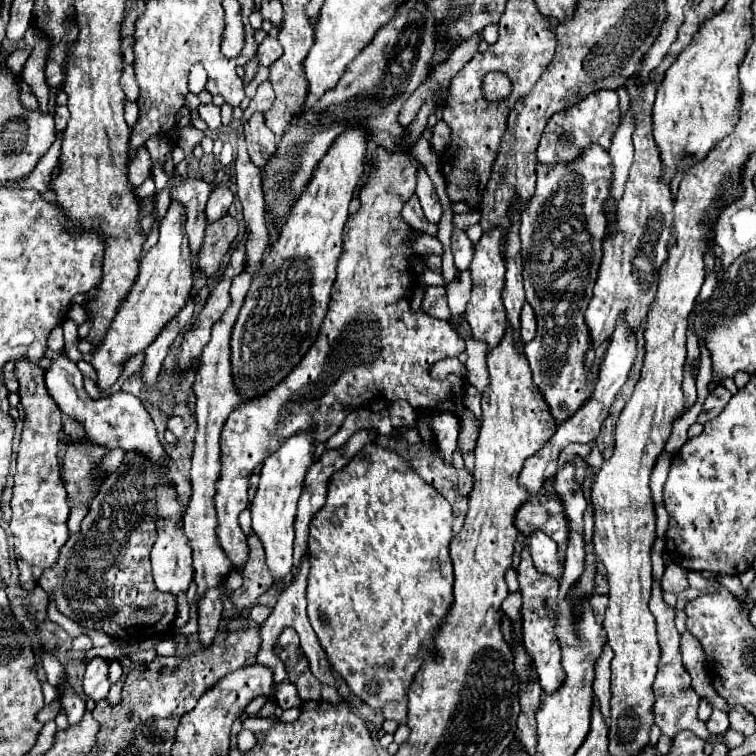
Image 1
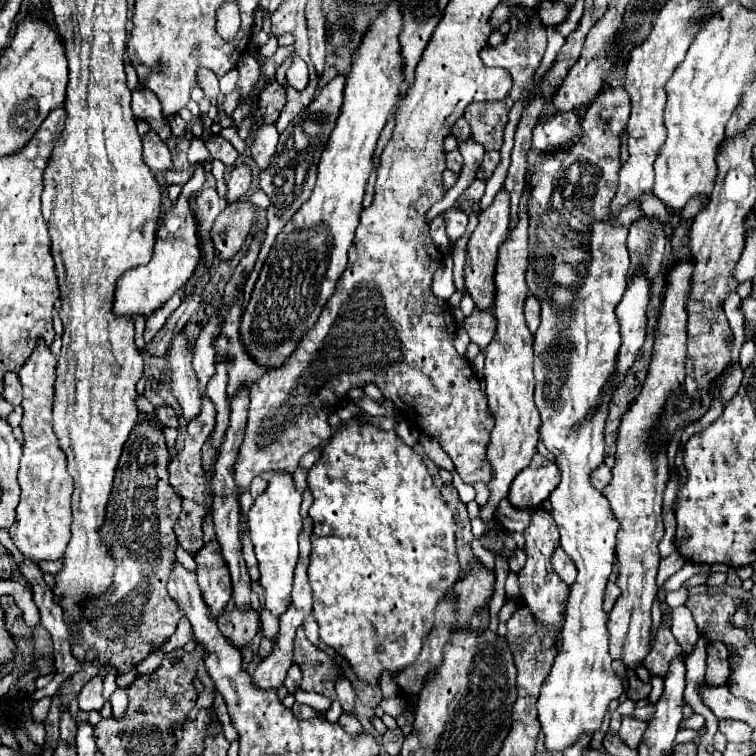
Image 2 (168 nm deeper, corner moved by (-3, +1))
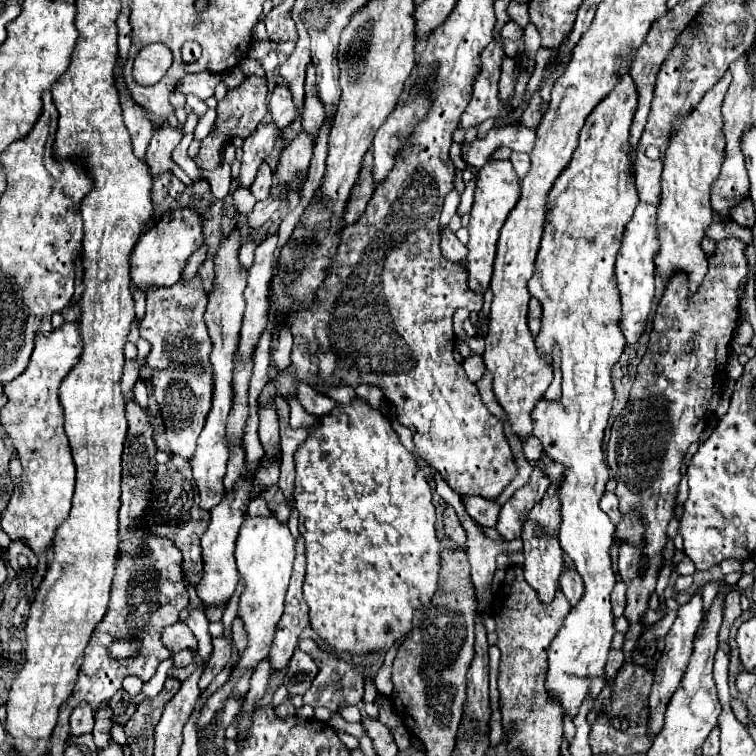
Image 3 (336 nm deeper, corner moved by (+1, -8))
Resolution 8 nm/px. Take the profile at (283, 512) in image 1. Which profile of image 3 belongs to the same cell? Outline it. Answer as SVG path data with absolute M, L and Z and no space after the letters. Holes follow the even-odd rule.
M272 513L270 517L248 517L244 525L240 527L240 535L236 541L236 565L242 575L244 591L240 595L240 605L238 605L238 615L244 623L244 631L248 635L248 645L232 671L230 679L216 691L212 693L206 703L200 709L196 729L198 733L204 733L204 739L214 739L214 731L208 731L208 727L214 723L216 713L224 709L224 701L228 697L242 699L248 689L250 689L250 677L260 661L268 657L268 649L276 631L276 623L280 621L284 613L284 595L288 589L288 581L292 575L292 563L294 563L294 537L290 529L282 523L278 523L276 515Z

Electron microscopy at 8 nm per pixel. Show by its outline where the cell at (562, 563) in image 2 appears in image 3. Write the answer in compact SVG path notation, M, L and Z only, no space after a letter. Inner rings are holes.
M566 569L562 573L562 577L560 577L560 585L562 585L562 593L568 597L570 605L574 607L576 601L580 601L580 597L584 595L584 581L582 581L582 577L576 571Z

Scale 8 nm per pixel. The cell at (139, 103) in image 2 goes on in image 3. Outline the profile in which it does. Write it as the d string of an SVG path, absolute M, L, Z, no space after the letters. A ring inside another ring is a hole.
M162 127L160 131L154 131L154 137L146 151L146 163L150 165L154 177L162 175L164 171L172 170L185 186L189 186L194 181L170 159L174 147L182 141L182 137L184 137L184 133L178 129L172 129L172 127Z

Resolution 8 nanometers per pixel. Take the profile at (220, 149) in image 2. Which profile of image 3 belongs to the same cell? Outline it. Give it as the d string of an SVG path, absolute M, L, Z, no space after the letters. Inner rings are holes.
M248 75L242 85L230 89L228 95L217 105L215 131L202 141L202 147L200 147L198 155L194 157L196 165L200 169L206 169L206 171L220 167L224 147L231 142L230 139L235 136L246 139L258 127L258 123L264 119L264 115L268 113L268 101L266 99L268 99L268 81L266 81L266 77L260 77L260 75Z

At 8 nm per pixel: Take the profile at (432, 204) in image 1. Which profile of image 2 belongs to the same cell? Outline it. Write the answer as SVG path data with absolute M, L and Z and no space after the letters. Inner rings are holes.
M450 208L446 212L442 212L442 218L446 222L446 234L452 242L460 240L466 232L466 224L468 224L468 216L466 212L462 210L456 210L456 208Z

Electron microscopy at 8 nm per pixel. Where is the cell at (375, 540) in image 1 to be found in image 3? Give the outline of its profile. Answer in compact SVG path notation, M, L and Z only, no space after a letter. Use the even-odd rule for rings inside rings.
M356 397L350 403L336 405L328 415L322 415L318 425L312 427L306 441L298 447L294 453L296 463L296 509L300 513L300 535L306 543L306 579L304 579L304 599L308 603L310 613L310 625L312 629L328 641L338 651L350 651L350 653L384 653L388 651L396 639L406 639L412 629L412 615L414 609L430 603L432 595L436 593L438 583L438 571L440 571L440 543L436 539L434 531L434 505L432 505L432 489L428 485L426 473L420 469L416 457L400 443L396 431L392 429L390 421L374 407L370 407L364 399Z

